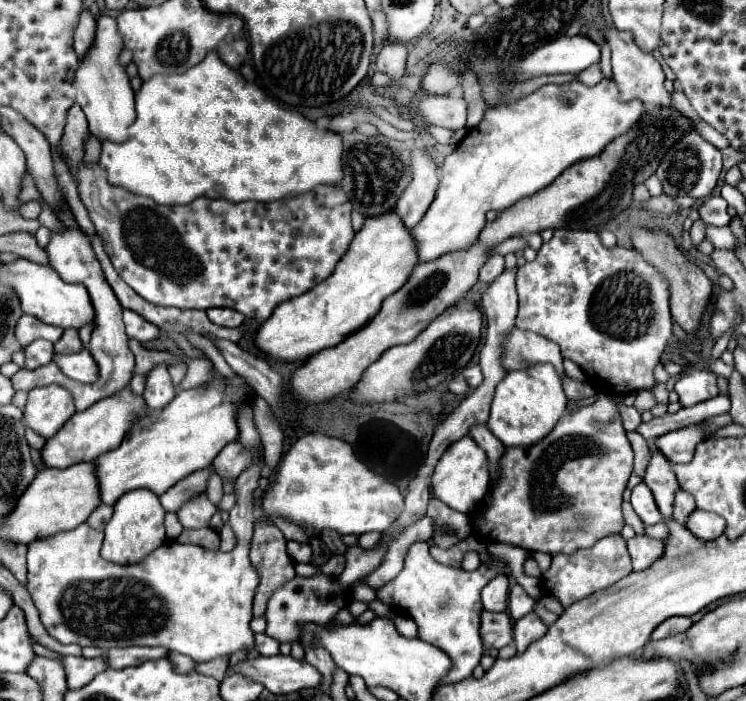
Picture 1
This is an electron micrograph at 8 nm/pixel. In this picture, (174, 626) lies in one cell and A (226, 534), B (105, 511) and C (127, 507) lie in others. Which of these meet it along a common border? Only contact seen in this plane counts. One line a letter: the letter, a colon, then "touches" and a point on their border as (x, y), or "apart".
A: touches (234, 536)
B: touches (94, 528)
C: touches (125, 564)

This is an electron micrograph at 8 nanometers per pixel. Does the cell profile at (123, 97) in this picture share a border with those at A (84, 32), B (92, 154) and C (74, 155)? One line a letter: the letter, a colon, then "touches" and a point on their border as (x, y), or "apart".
A: touches (93, 40)
B: touches (95, 136)
C: touches (84, 115)

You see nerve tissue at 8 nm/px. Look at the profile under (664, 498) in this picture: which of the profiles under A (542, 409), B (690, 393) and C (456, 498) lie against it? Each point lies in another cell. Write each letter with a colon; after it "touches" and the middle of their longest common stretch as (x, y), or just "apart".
A: apart
B: apart
C: apart

